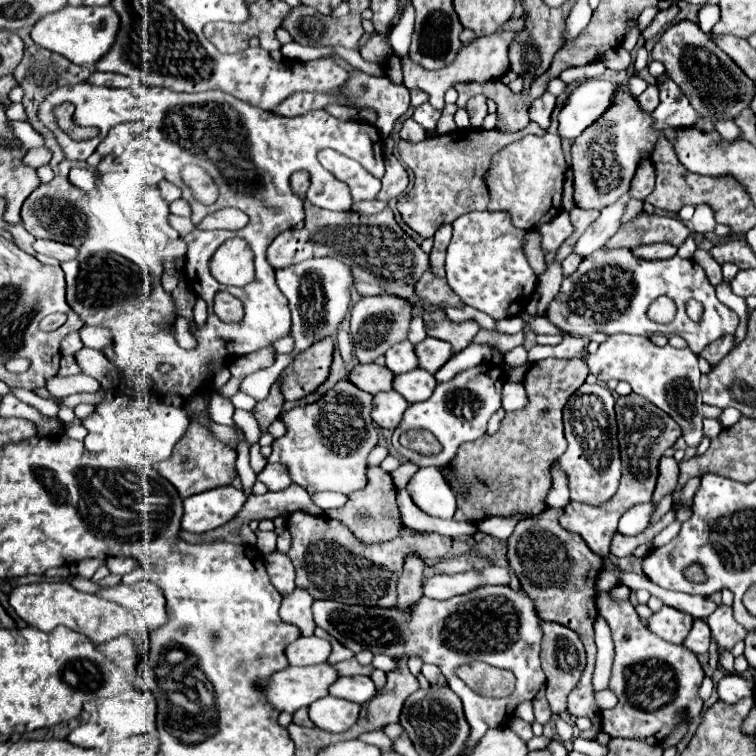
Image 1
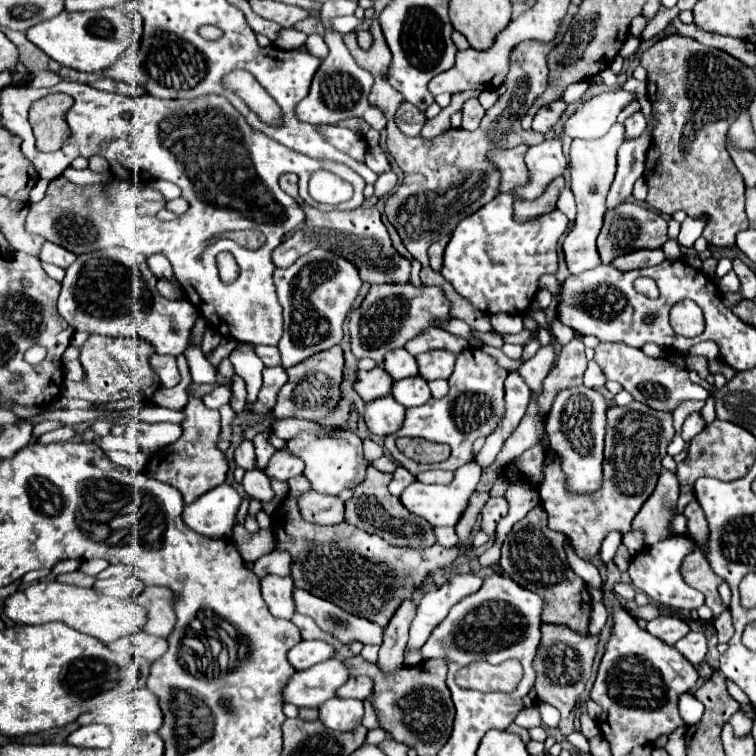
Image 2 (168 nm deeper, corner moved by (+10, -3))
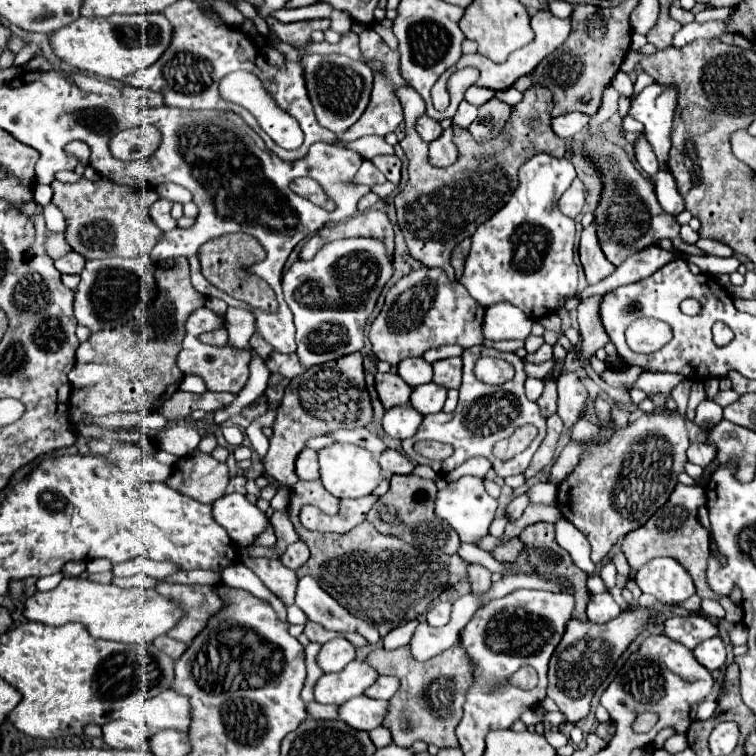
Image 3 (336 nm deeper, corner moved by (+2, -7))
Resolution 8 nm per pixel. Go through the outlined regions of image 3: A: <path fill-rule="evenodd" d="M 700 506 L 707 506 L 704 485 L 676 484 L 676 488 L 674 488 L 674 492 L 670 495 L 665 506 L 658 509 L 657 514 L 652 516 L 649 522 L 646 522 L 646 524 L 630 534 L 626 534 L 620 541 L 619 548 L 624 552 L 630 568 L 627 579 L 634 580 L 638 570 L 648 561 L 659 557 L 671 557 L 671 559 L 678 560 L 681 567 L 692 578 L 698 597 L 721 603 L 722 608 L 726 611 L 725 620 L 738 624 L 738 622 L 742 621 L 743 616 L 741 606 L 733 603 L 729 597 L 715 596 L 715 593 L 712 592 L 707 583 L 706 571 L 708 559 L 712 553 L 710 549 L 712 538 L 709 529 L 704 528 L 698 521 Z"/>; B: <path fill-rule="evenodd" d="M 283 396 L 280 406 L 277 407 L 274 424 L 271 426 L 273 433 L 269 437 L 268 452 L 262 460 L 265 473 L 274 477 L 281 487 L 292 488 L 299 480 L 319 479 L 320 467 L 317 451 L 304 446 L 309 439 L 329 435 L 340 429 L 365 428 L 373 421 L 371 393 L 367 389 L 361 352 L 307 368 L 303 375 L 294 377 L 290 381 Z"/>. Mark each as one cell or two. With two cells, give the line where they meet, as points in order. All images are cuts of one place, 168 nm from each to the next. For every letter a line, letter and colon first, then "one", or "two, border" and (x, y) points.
A: one
B: two, border (305, 448), (294, 460), (295, 474), (299, 479)

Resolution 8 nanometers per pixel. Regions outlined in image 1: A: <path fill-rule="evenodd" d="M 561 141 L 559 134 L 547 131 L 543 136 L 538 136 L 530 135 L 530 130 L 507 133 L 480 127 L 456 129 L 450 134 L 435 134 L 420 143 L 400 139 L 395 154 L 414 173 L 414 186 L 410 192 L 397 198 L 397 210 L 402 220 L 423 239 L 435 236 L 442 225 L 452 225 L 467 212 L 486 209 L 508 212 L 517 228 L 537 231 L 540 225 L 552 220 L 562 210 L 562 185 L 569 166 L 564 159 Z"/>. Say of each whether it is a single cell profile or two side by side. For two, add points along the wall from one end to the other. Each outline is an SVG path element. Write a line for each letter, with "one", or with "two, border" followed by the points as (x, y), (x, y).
A: two, border (529, 135), (523, 135), (507, 143), (490, 158), (485, 175), (489, 192), (487, 208)

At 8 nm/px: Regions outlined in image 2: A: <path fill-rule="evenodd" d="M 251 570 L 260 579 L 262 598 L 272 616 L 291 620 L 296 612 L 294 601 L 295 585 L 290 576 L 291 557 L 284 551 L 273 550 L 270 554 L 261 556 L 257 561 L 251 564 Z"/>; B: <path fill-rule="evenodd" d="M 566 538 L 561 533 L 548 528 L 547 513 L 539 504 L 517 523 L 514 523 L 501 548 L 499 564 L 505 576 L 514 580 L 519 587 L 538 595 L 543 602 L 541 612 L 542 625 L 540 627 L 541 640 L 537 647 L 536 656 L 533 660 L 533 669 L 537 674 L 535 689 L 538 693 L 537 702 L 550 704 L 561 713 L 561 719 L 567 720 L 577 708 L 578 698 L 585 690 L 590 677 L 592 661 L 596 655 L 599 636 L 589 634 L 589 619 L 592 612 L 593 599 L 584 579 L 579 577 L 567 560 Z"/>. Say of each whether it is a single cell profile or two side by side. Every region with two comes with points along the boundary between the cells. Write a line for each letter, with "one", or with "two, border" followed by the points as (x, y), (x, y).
A: two, border (289, 576), (267, 574), (260, 580)
B: two, border (543, 624), (546, 622), (565, 624), (580, 634), (588, 634)

